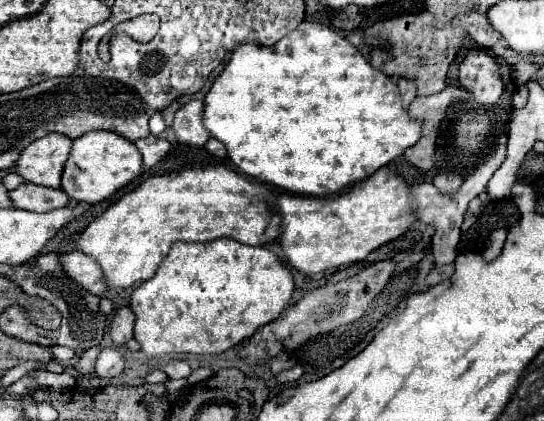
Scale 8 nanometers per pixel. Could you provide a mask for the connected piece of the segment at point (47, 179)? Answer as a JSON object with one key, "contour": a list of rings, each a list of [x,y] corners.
{"contour":[[[50,133],[42,139],[36,139],[16,163],[16,173],[26,181],[46,187],[60,187],[60,177],[64,163],[70,155],[72,139],[62,137],[60,133]]]}

